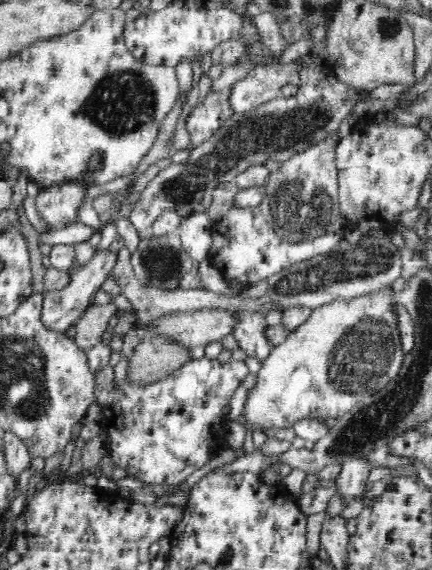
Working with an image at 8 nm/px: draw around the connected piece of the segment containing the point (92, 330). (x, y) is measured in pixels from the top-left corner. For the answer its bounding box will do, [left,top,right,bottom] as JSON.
[74,303,116,352]

